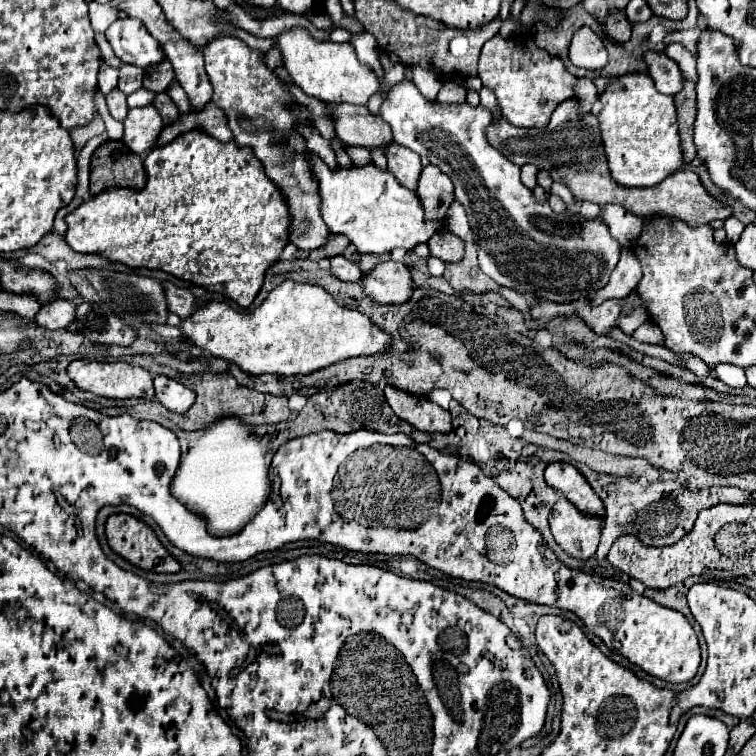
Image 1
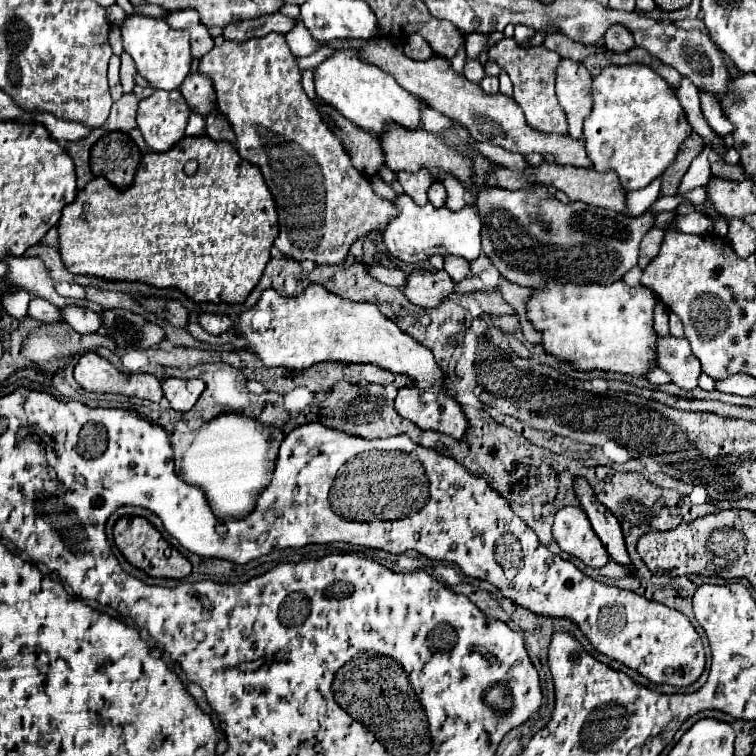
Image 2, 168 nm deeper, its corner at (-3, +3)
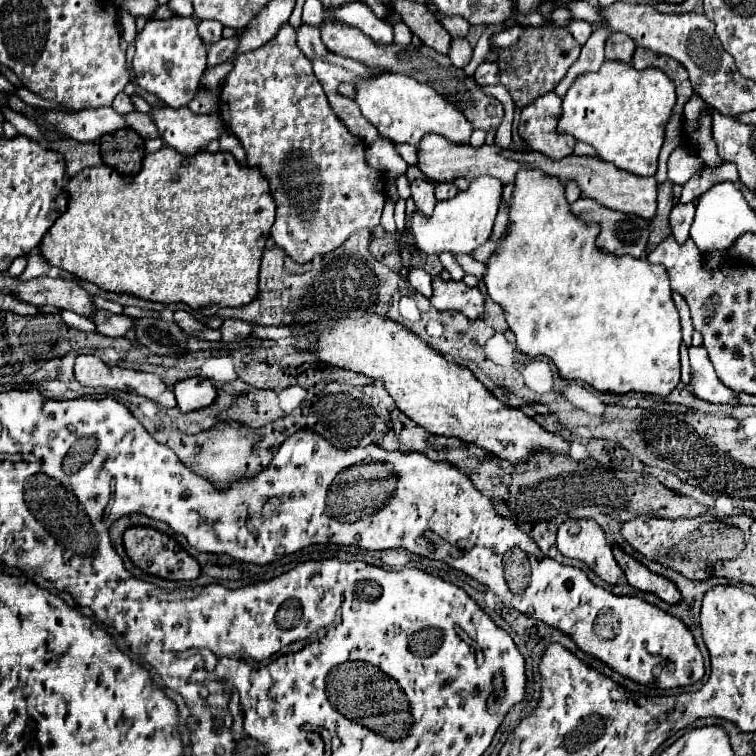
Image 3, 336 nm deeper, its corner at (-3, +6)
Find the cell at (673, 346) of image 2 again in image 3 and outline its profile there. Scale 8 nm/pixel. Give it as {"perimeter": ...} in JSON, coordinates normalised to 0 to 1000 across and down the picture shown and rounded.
{"perimeter":[[[930,456],[925,459],[911,459],[911,475],[914,475],[914,512],[917,512],[917,520],[930,528],[930,530],[938,530],[938,533],[954,533],[954,536],[978,536],[975,525],[970,517],[964,517],[964,512],[959,512],[951,501],[948,501],[948,493],[943,491],[943,483],[935,472],[935,464]]]}

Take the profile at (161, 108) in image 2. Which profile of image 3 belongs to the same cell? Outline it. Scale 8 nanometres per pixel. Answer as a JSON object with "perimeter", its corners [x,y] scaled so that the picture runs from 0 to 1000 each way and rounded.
{"perimeter":[[[205,142],[200,155],[210,168],[216,189],[242,205],[271,200],[274,192],[290,184],[298,173],[298,163],[290,149],[261,152],[247,142]]]}

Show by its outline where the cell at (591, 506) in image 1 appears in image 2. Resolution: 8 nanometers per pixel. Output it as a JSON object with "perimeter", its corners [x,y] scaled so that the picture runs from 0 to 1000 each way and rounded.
{"perimeter":[[[761,632],[758,648],[761,648],[787,706],[803,725],[806,735],[811,741],[816,741],[819,746],[832,749],[835,743],[832,743],[832,733],[829,733],[829,725],[824,717],[824,704],[821,704],[816,685],[811,680],[806,680],[806,675],[800,675],[800,669],[795,669],[795,664],[790,664],[784,646],[779,643],[779,638],[774,638],[774,632]]]}

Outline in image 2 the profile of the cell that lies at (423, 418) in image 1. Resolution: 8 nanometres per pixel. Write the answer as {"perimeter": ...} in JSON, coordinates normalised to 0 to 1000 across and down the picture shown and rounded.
{"perimeter":[[[425,376],[406,378],[396,392],[377,394],[366,389],[361,381],[348,384],[345,397],[332,407],[316,415],[316,431],[308,434],[316,444],[316,450],[324,452],[324,460],[335,466],[351,484],[374,484],[382,489],[403,489],[422,479],[480,479],[480,481],[499,481],[515,492],[538,495],[544,497],[552,511],[546,513],[528,513],[528,521],[522,526],[522,542],[549,558],[557,569],[575,569],[594,574],[599,579],[610,579],[618,569],[615,550],[610,545],[610,537],[602,526],[589,524],[583,516],[586,492],[573,476],[573,468],[567,460],[557,458],[552,450],[546,450],[541,442],[530,439],[522,426],[517,426],[512,418],[501,413],[496,402],[470,402],[454,394],[446,394],[443,389],[435,389]]]}

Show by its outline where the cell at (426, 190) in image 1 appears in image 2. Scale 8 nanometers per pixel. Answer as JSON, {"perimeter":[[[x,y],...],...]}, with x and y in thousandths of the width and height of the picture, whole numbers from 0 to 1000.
{"perimeter":[[[573,241],[570,249],[567,249],[567,267],[573,272],[583,275],[583,272],[589,272],[589,265],[591,265],[591,254],[589,254],[586,243],[583,241]]]}

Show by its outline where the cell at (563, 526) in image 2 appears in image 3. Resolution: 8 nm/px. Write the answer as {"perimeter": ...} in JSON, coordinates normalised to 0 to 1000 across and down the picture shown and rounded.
{"perimeter":[[[782,687],[747,689],[737,705],[737,726],[747,737],[771,742],[806,774],[816,774],[824,763],[800,705]]]}

